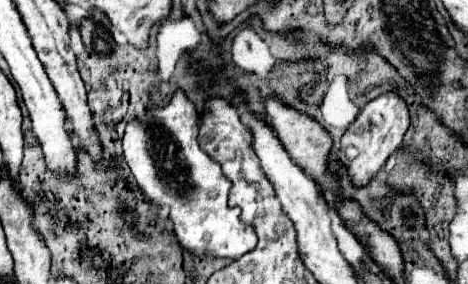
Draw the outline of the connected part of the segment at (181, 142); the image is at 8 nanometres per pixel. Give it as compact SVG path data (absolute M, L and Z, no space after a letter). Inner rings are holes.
M177 89L171 99L165 105L155 105L149 101L147 109L141 117L135 117L127 123L125 135L123 135L123 155L125 163L129 165L139 189L143 195L157 207L169 207L169 219L173 223L175 237L183 249L197 257L213 257L213 259L229 259L235 261L247 251L253 251L257 245L255 231L249 225L243 225L239 221L239 207L229 207L227 193L231 189L231 181L221 171L221 165L213 161L197 143L197 123L199 113L193 105L193 101Z

